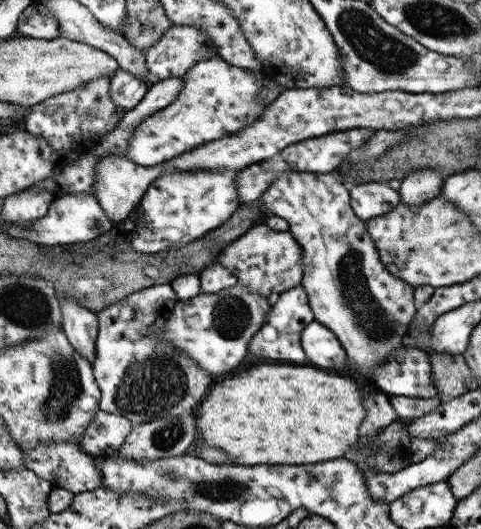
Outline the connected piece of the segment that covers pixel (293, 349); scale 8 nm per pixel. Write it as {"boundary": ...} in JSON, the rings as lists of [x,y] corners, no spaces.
{"boundary":[[[300,286],[289,291],[281,292],[274,296],[274,304],[267,315],[267,323],[261,326],[255,335],[252,335],[248,349],[253,359],[273,359],[281,363],[297,363],[297,365],[309,365],[310,361],[301,347],[301,332],[309,323],[315,321],[315,316],[309,308],[307,294]]]}

